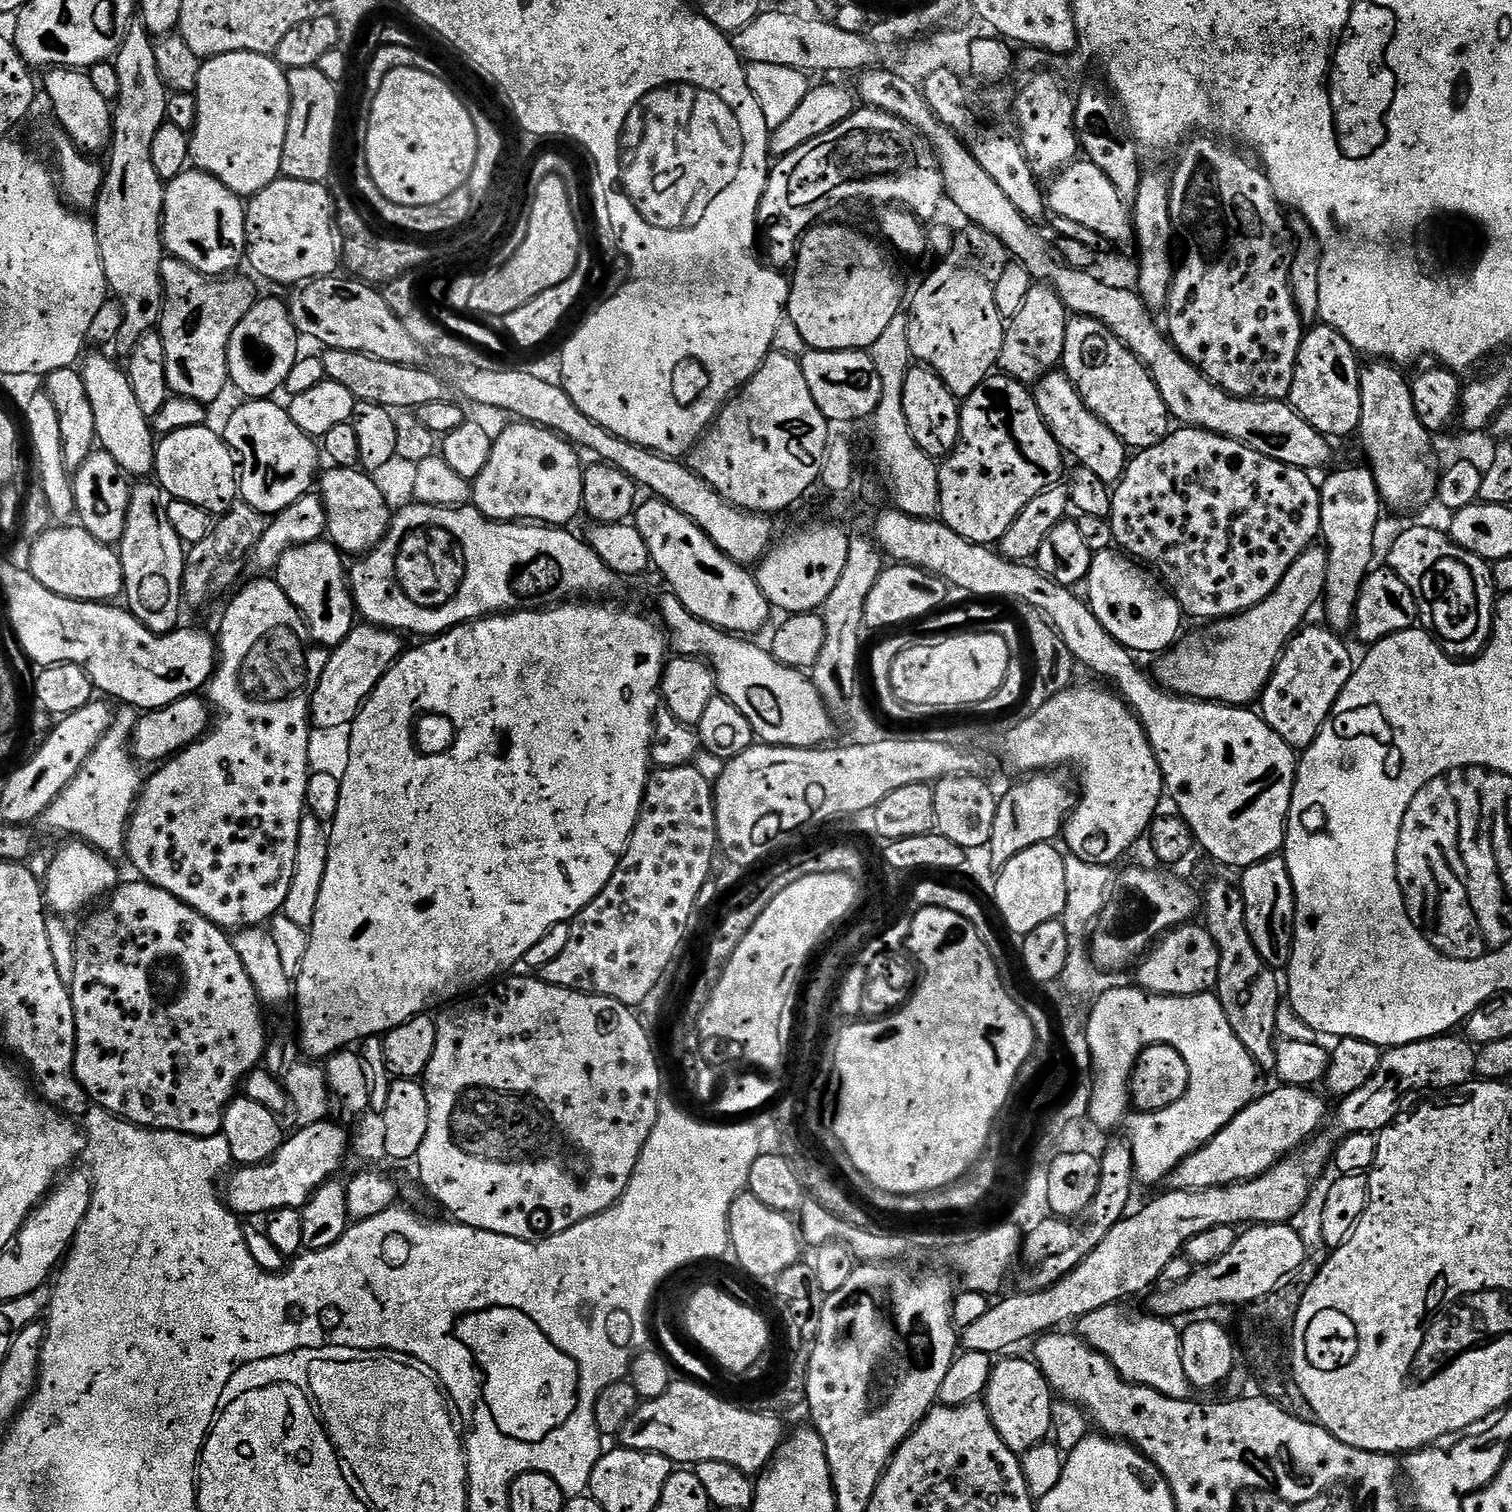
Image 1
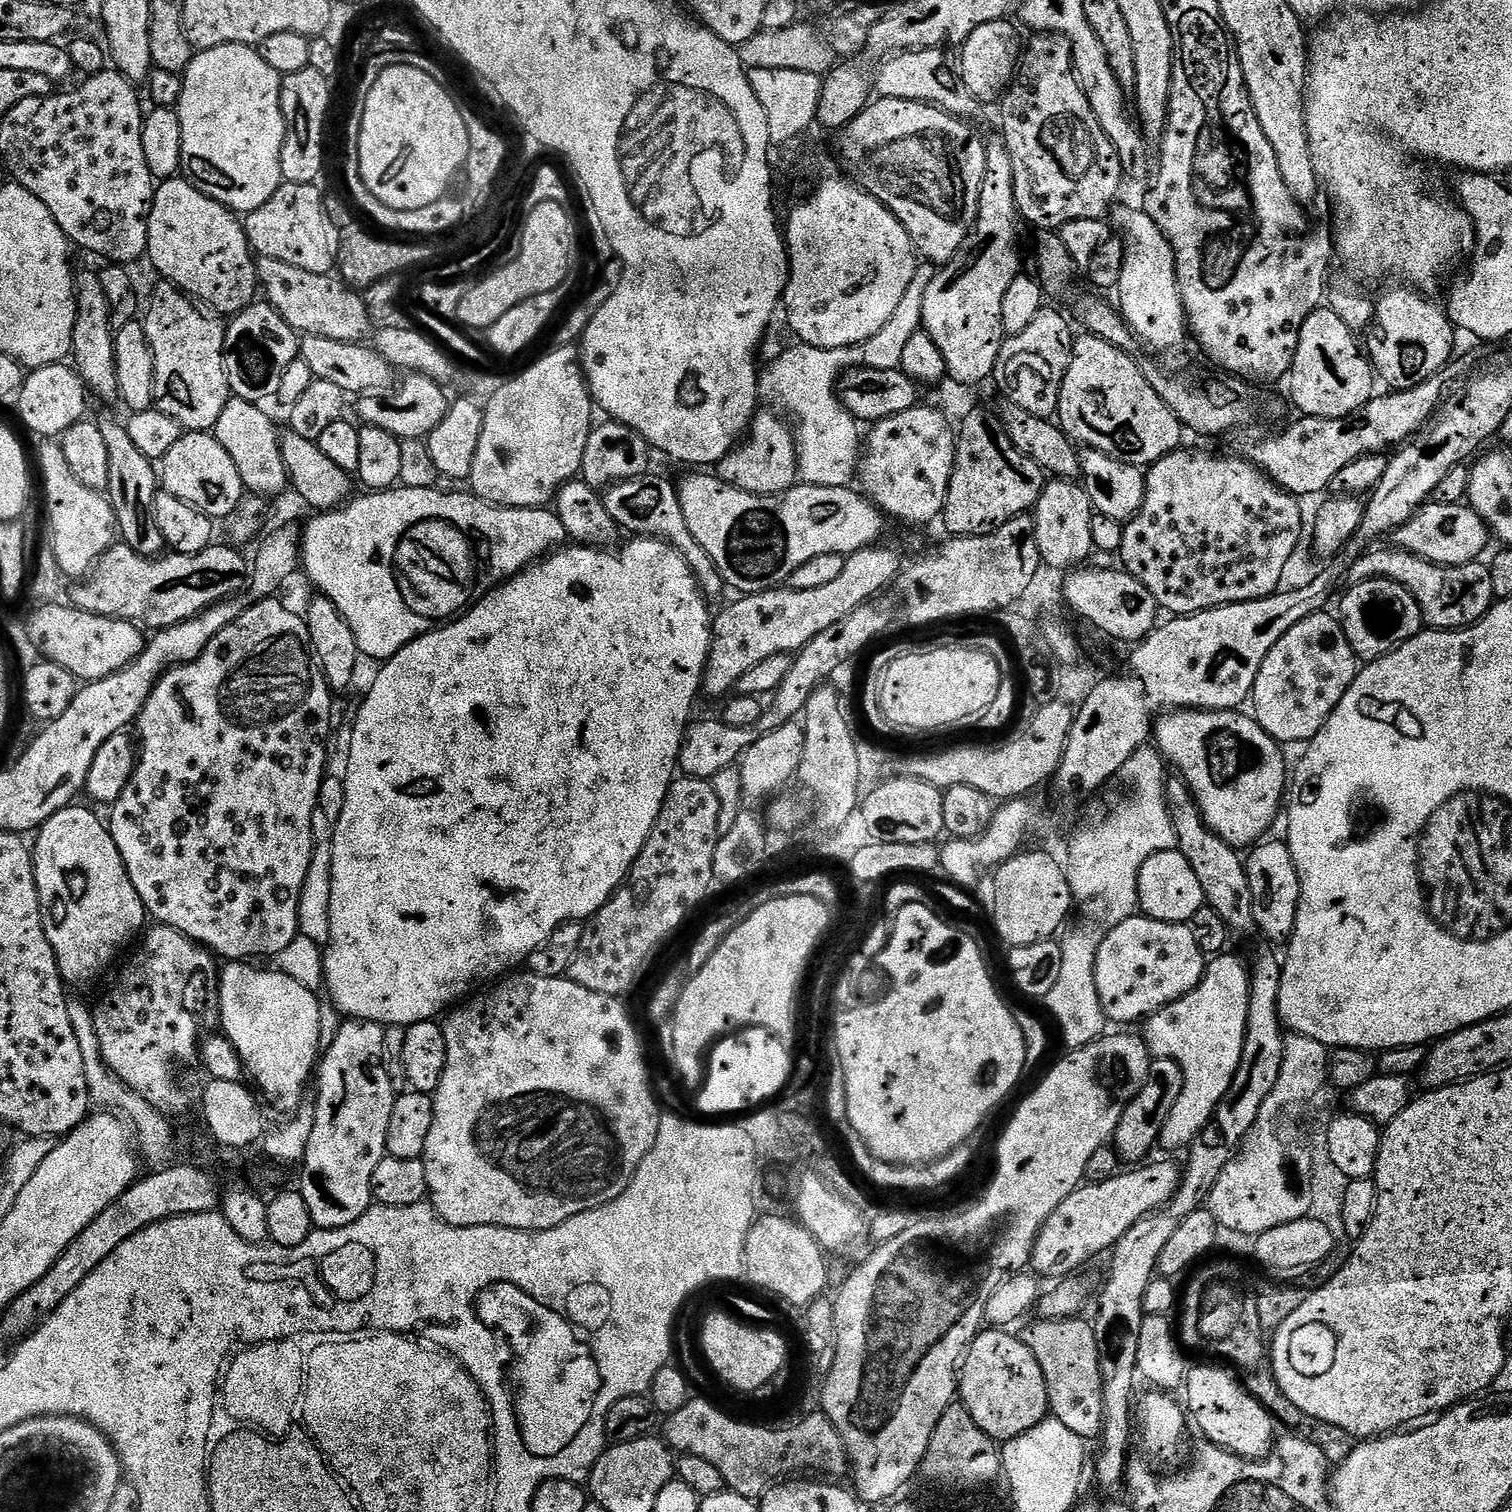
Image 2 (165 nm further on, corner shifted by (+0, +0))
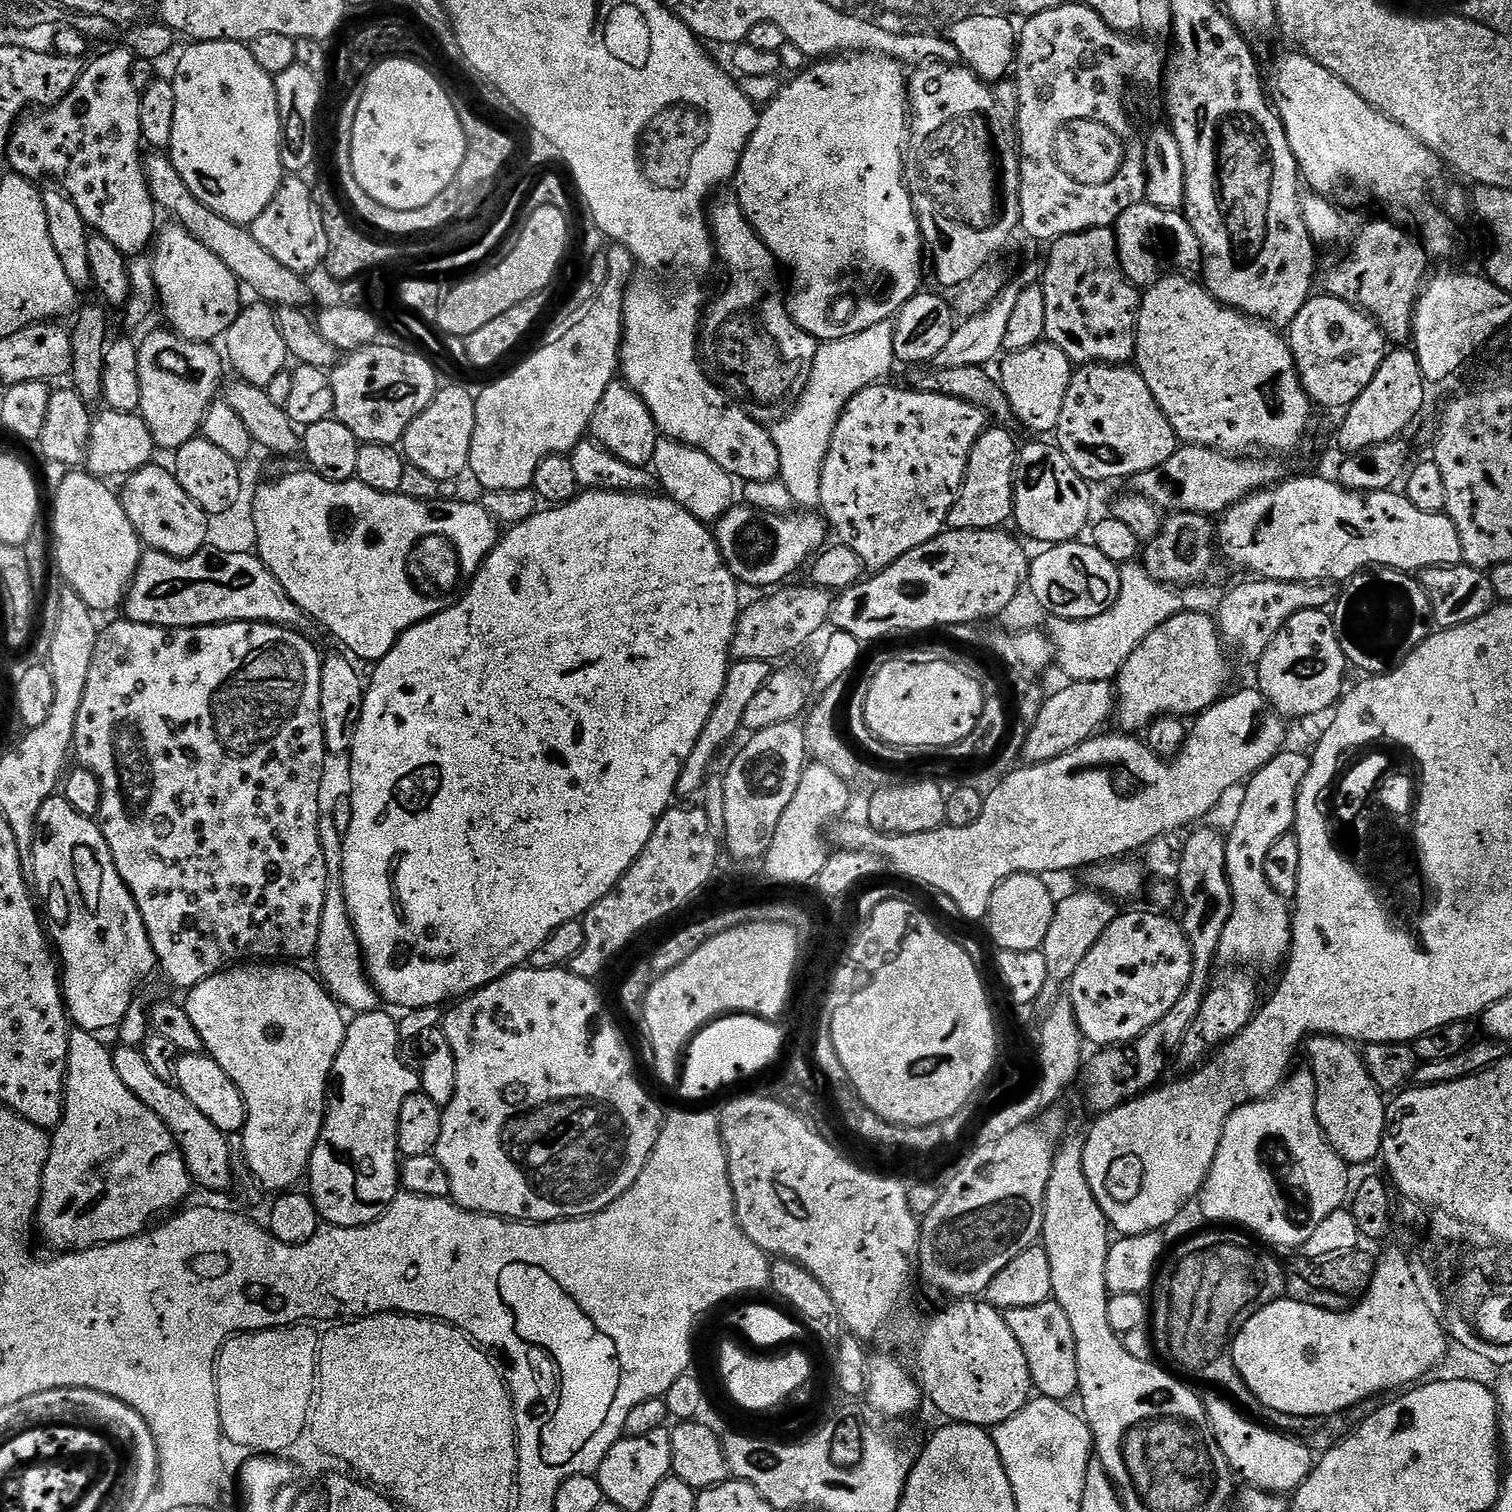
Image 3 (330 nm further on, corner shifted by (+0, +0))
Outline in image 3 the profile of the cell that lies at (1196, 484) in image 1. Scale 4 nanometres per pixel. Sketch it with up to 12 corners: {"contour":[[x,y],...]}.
{"contour":[[1173,512],[1143,545],[1159,584],[1196,584],[1218,560],[1213,521]]}

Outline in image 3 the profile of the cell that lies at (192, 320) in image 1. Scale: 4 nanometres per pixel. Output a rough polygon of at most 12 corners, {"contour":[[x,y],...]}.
{"contour":[[211,343],[138,344],[138,414],[157,449],[197,439],[221,395]]}

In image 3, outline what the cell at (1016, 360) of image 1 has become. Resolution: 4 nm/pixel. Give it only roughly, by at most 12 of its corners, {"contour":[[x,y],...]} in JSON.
{"contour":[[1041,342],[1007,353],[998,383],[1032,432],[1055,433],[1072,360]]}

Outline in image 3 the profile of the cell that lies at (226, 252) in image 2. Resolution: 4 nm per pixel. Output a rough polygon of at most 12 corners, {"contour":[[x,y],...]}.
{"contour":[[180,227],[155,237],[158,308],[184,340],[216,342],[242,285]]}

